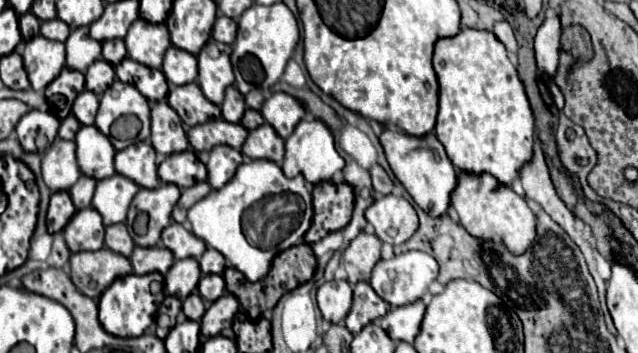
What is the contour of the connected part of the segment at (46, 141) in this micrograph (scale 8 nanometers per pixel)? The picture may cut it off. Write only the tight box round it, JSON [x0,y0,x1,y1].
[16,109,60,153]

